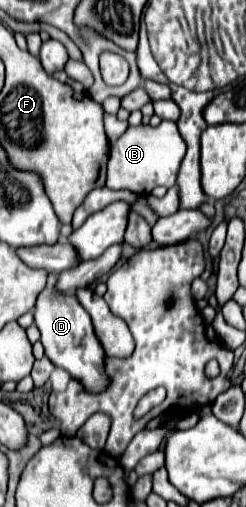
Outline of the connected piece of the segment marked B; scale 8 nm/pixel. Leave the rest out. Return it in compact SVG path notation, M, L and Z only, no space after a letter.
M162 121L158 127L152 125L128 127L128 131L118 141L112 143L106 187L128 189L138 195L150 195L150 191L158 185L172 187L172 183L176 183L184 153L186 153L184 139L178 133L176 123L172 121Z

